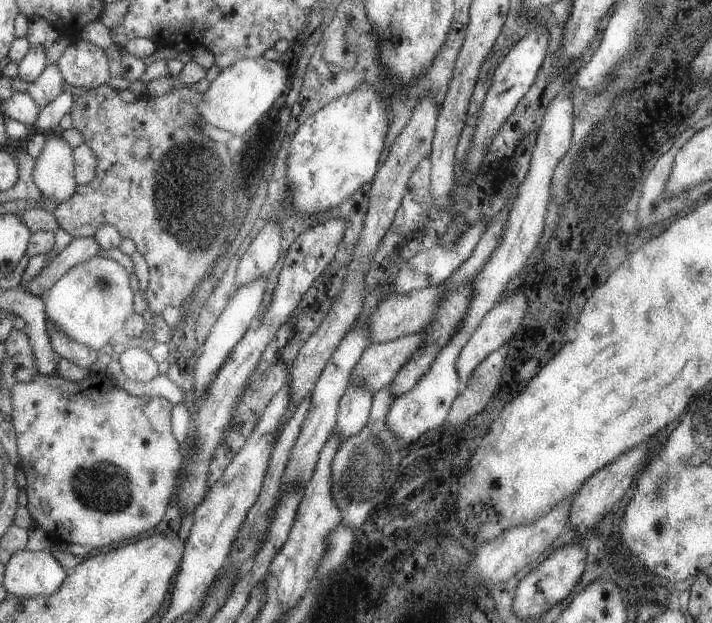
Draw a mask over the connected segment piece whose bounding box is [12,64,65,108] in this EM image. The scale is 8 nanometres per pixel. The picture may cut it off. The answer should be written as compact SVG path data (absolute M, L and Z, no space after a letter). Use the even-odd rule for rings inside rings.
M57 64L48 65L34 82L26 84L19 77L12 79L12 88L14 92L28 93L40 108L44 108L49 102L52 102L64 88L64 78Z

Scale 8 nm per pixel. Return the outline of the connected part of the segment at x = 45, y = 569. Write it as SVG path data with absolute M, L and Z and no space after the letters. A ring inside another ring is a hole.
M24 549L15 552L5 565L3 586L8 595L20 598L50 596L60 590L66 570L50 553Z

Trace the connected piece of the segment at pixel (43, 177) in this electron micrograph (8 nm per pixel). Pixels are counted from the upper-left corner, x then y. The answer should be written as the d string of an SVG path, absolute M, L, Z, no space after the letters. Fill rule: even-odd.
M54 134L46 138L42 152L35 159L32 176L40 192L58 205L75 194L80 185L75 179L72 148Z

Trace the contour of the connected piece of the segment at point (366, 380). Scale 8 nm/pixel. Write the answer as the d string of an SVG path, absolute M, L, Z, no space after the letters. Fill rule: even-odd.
M423 331L382 344L370 343L352 370L349 384L366 386L372 394L392 382L398 370L424 344Z

